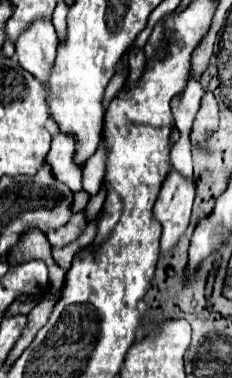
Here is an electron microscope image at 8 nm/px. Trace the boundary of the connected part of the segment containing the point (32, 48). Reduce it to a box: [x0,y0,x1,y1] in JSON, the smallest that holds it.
[16,20,58,86]

